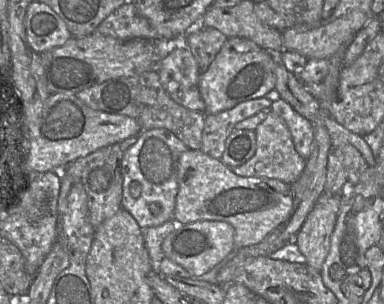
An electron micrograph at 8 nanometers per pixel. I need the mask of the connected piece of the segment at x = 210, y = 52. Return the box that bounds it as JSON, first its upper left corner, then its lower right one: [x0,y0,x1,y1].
[185,25,227,73]

